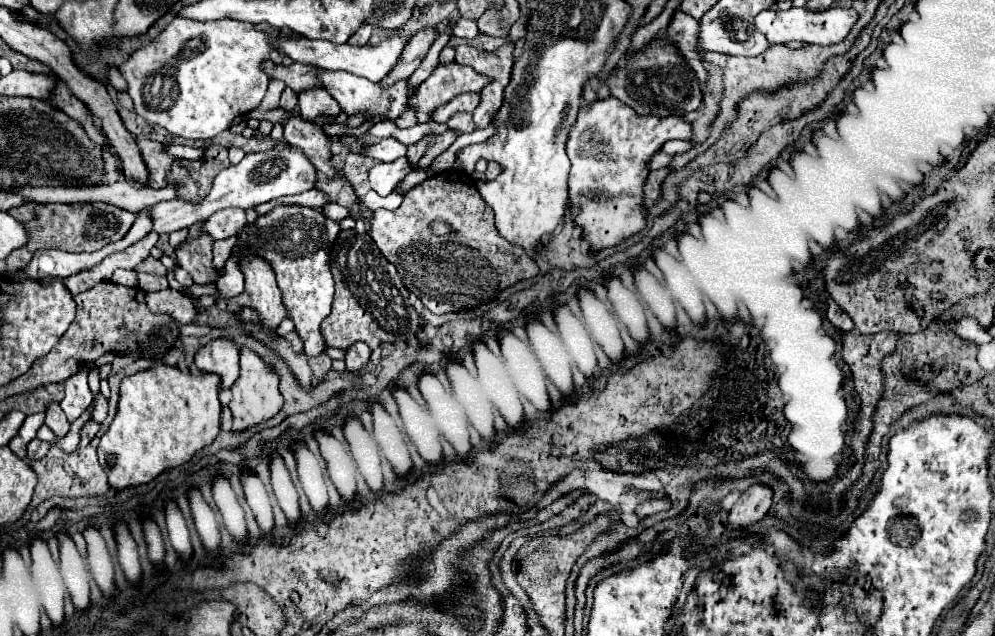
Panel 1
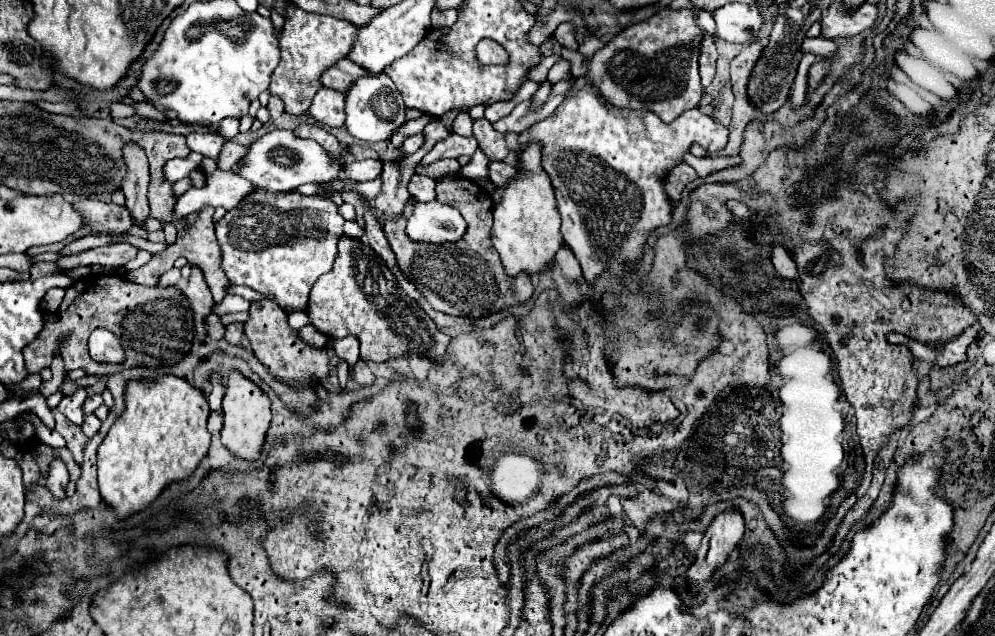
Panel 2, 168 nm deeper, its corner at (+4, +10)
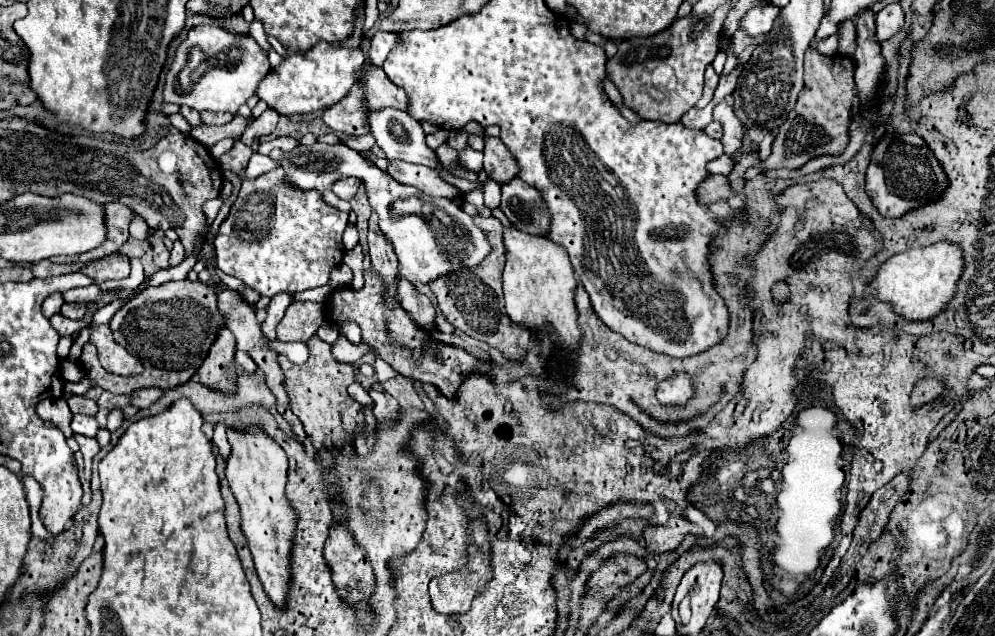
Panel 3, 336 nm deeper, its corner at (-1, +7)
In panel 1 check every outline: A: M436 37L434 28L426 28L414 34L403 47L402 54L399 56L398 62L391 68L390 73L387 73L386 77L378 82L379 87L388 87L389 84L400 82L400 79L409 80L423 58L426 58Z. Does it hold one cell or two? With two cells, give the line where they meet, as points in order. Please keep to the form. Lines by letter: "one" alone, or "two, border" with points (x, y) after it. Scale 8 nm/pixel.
A: one

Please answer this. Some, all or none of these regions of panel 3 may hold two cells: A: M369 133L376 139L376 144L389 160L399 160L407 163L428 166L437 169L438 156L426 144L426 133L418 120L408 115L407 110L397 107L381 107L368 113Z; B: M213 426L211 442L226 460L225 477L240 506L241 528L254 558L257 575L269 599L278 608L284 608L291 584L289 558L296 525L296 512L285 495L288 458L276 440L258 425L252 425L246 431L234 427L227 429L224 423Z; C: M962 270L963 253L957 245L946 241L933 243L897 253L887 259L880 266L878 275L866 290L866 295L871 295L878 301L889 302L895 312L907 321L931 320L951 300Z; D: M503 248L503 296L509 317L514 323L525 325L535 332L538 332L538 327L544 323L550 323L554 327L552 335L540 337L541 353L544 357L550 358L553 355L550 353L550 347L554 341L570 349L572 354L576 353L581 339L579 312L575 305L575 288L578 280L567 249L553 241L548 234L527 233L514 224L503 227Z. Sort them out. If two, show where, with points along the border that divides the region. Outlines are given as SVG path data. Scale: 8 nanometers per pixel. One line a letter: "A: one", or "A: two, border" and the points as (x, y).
A: one
B: two, border (227, 429), (226, 437), (230, 450), (226, 459)
C: one
D: one

